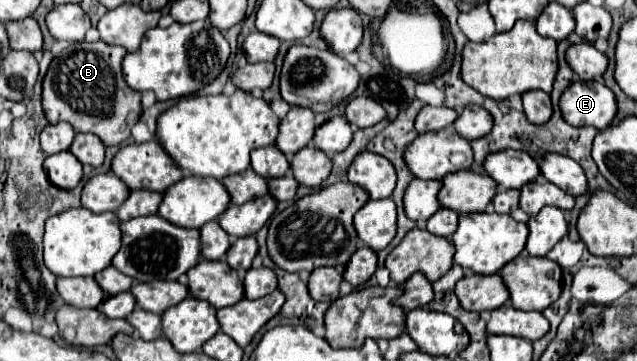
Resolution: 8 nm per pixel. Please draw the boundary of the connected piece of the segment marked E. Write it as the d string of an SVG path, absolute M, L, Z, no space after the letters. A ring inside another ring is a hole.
M573 82L561 96L561 112L573 126L595 126L603 130L613 124L617 100L601 82Z

